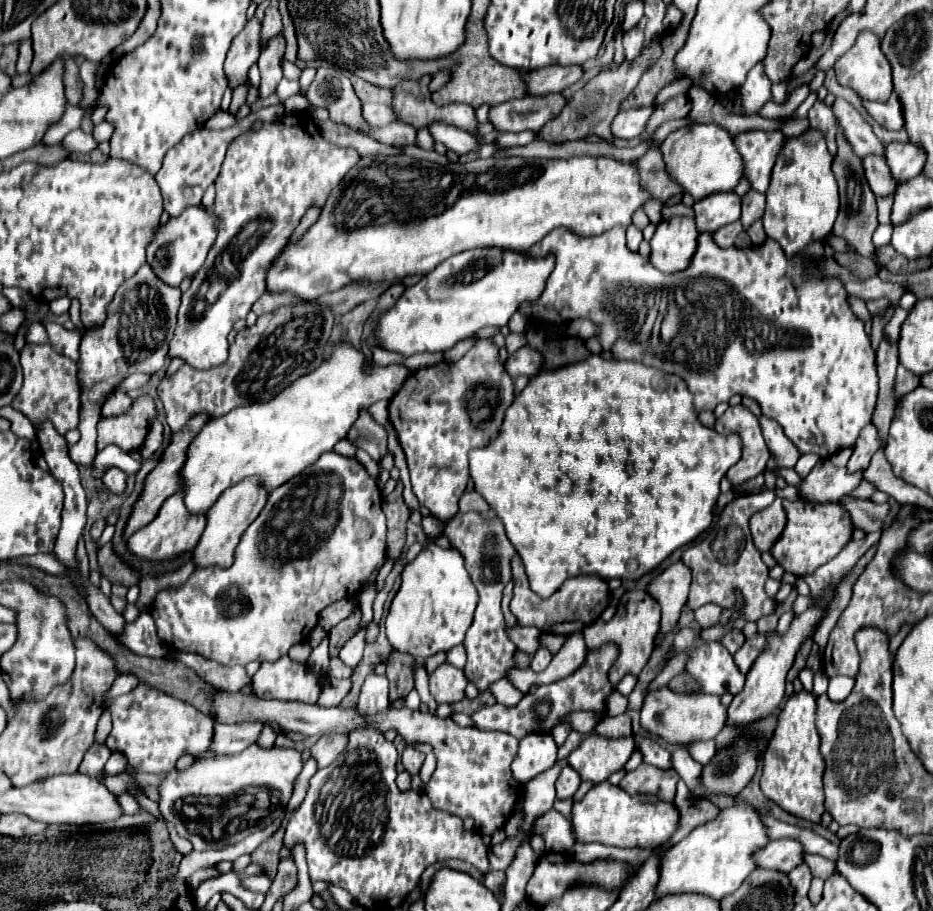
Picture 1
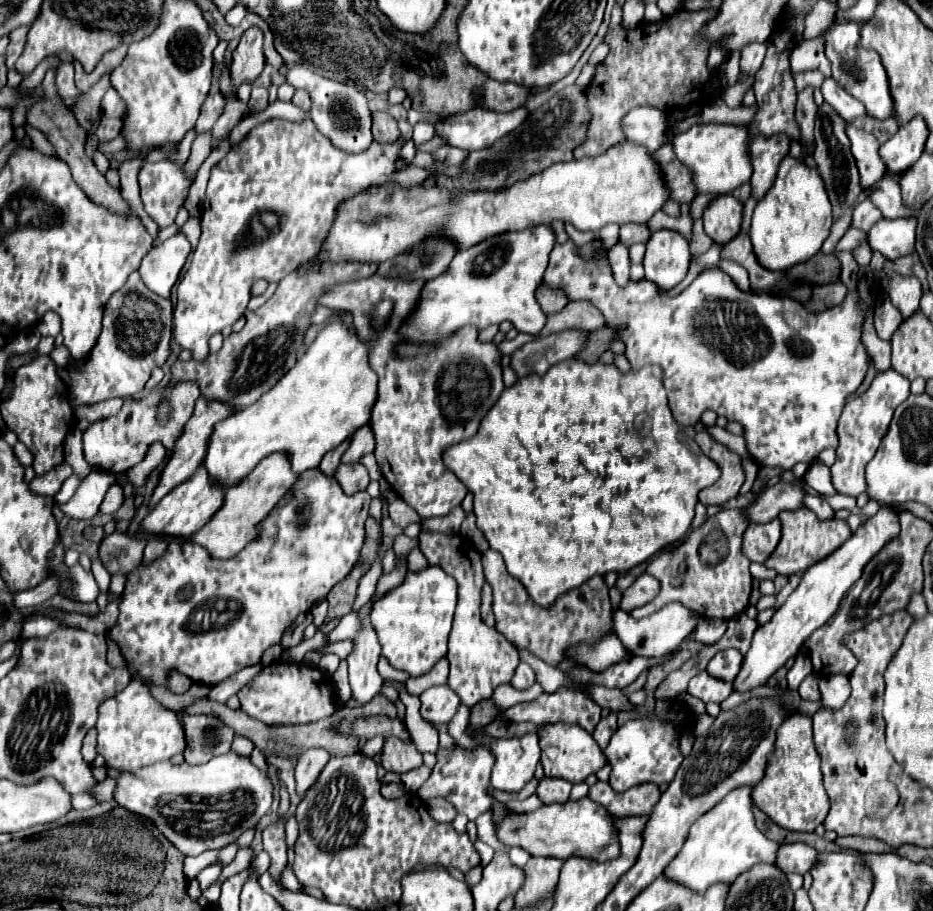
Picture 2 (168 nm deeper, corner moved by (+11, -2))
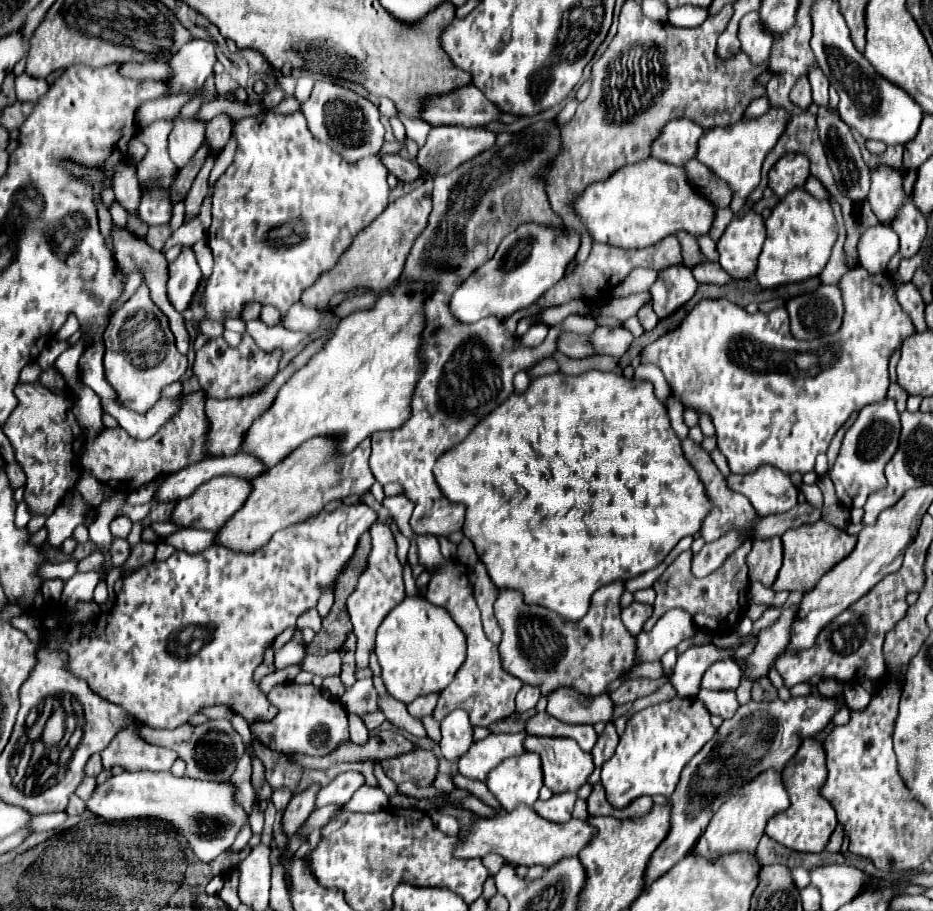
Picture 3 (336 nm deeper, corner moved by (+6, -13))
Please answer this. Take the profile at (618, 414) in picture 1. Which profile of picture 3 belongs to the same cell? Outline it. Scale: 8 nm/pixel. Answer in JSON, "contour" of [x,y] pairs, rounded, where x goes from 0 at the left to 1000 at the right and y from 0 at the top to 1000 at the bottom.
{"contour":[[[628,407],[622,412],[581,412],[568,418],[566,427],[562,431],[549,431],[538,447],[532,447],[525,456],[514,460],[510,469],[495,482],[489,491],[480,493],[465,513],[465,524],[469,528],[469,535],[474,537],[474,543],[484,550],[499,557],[499,570],[495,576],[497,589],[502,589],[514,611],[514,616],[521,620],[521,627],[532,644],[553,647],[562,653],[564,662],[574,662],[581,666],[587,666],[592,671],[598,671],[602,677],[611,682],[620,682],[630,673],[632,658],[639,647],[645,642],[652,642],[654,638],[673,638],[677,633],[684,633],[697,625],[701,625],[720,603],[722,598],[735,589],[750,583],[755,568],[761,563],[763,552],[757,548],[757,541],[752,539],[752,530],[748,530],[748,521],[744,521],[744,515],[740,508],[735,508],[735,502],[731,499],[729,482],[718,469],[718,460],[714,453],[714,447],[703,438],[701,425],[697,418],[673,418],[665,412],[650,409],[650,407]]]}

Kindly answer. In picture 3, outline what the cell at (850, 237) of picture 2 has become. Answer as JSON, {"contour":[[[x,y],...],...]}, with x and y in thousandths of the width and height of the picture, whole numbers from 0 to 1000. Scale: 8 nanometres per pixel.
{"contour":[[[892,218],[892,227],[894,227],[894,236],[896,236],[896,243],[898,243],[898,249],[900,249],[900,258],[898,258],[898,267],[892,276],[892,282],[890,282],[890,289],[885,291],[885,295],[879,300],[879,311],[881,313],[896,313],[900,308],[900,304],[909,297],[907,289],[905,289],[905,262],[907,262],[907,251],[905,251],[905,243],[902,243],[902,234],[900,234],[900,227],[898,223],[894,223]]]}

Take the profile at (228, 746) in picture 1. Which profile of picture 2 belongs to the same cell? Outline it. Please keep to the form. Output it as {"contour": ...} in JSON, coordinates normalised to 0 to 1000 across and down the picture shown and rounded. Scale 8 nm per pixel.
{"contour":[[[196,786],[200,804],[200,836],[218,839],[228,830],[248,823],[250,801],[237,795],[230,786]]]}

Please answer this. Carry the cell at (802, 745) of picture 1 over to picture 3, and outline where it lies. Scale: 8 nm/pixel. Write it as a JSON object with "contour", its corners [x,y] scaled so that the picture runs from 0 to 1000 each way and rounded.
{"contour":[[[864,811],[860,820],[842,840],[842,864],[847,864],[847,886],[832,895],[821,906],[821,917],[834,923],[836,928],[857,934],[857,936],[881,936],[887,928],[887,921],[896,908],[896,892],[887,877],[881,875],[881,864],[885,859],[885,829],[877,813]]]}

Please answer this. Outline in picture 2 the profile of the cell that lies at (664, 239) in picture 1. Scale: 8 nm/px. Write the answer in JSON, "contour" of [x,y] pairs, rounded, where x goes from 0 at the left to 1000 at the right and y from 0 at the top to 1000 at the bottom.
{"contour":[[[704,252],[698,257],[693,266],[693,277],[689,283],[691,303],[700,307],[704,314],[719,318],[726,314],[741,288],[741,277],[736,263],[723,252]]]}

